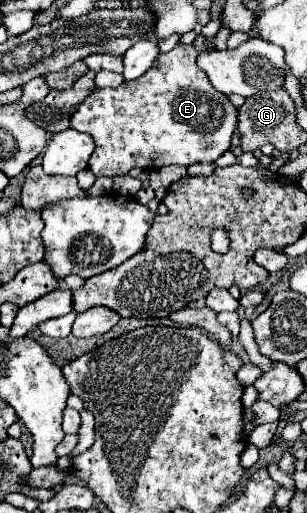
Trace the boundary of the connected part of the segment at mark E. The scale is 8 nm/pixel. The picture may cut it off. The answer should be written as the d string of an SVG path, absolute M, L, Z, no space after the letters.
M178 42L168 54L160 54L154 66L138 80L124 82L118 88L94 90L70 118L70 128L88 132L94 140L94 154L88 160L88 168L96 176L120 176L132 168L162 168L170 164L190 166L196 162L214 162L226 150L230 150L230 138L236 130L236 106L226 94L214 90L206 80L206 74L196 66L198 50L194 44Z

